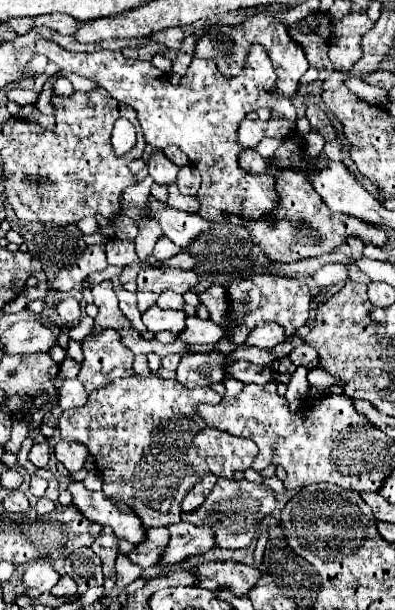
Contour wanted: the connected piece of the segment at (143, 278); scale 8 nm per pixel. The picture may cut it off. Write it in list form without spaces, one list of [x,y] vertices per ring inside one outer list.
[[[146,268],[140,270],[136,276],[138,290],[150,290],[158,294],[162,290],[174,290],[182,294],[196,284],[198,284],[196,272],[180,270],[180,268]]]

